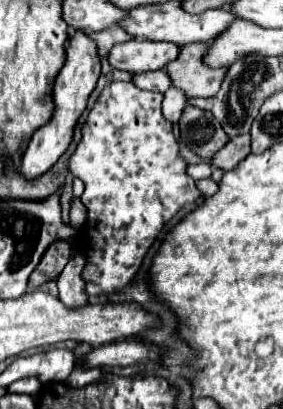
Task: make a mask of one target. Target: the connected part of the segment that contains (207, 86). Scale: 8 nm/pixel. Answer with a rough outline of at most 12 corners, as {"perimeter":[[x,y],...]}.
{"perimeter":[[207,43],[183,45],[165,69],[187,97],[213,97],[227,67],[205,67]]}

